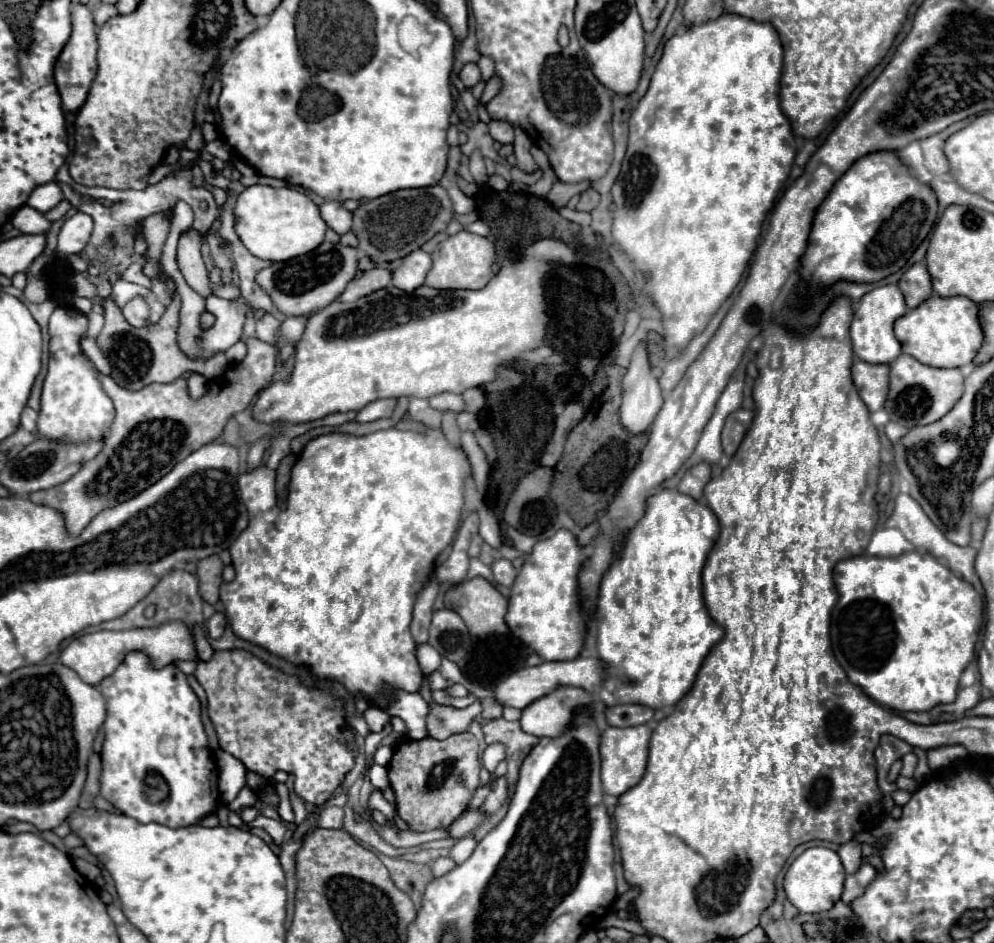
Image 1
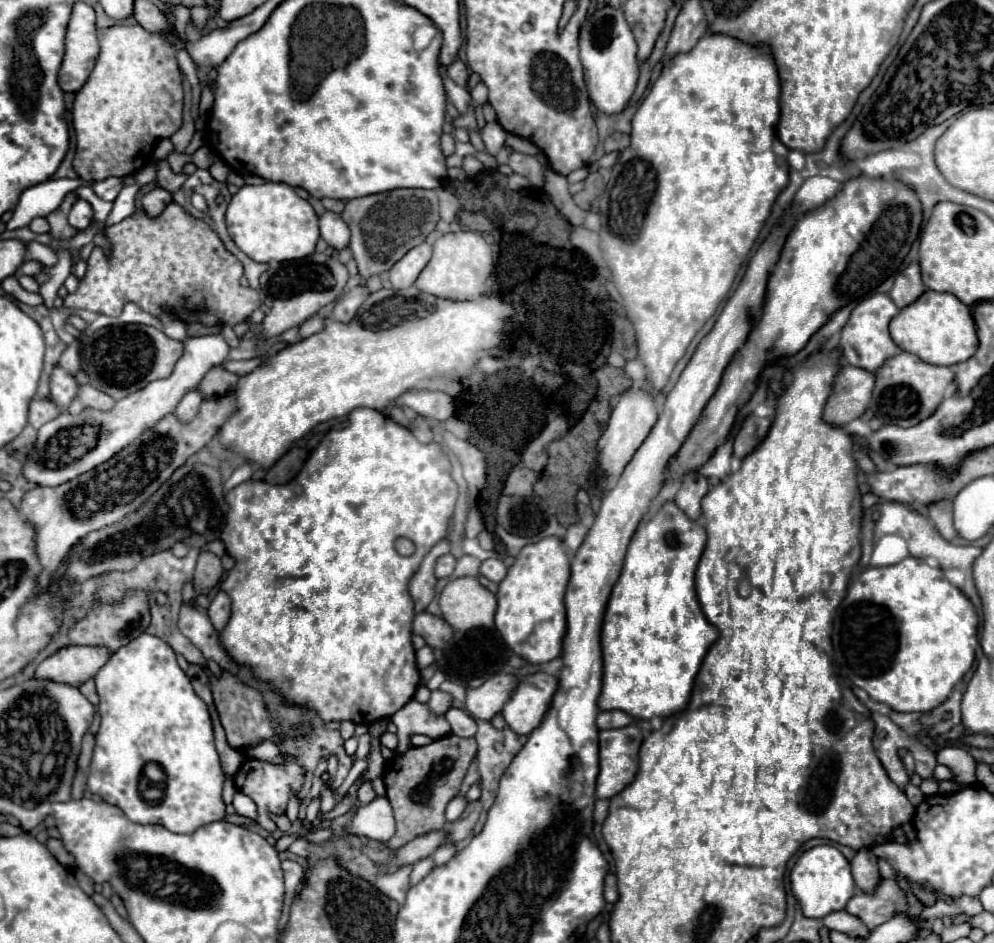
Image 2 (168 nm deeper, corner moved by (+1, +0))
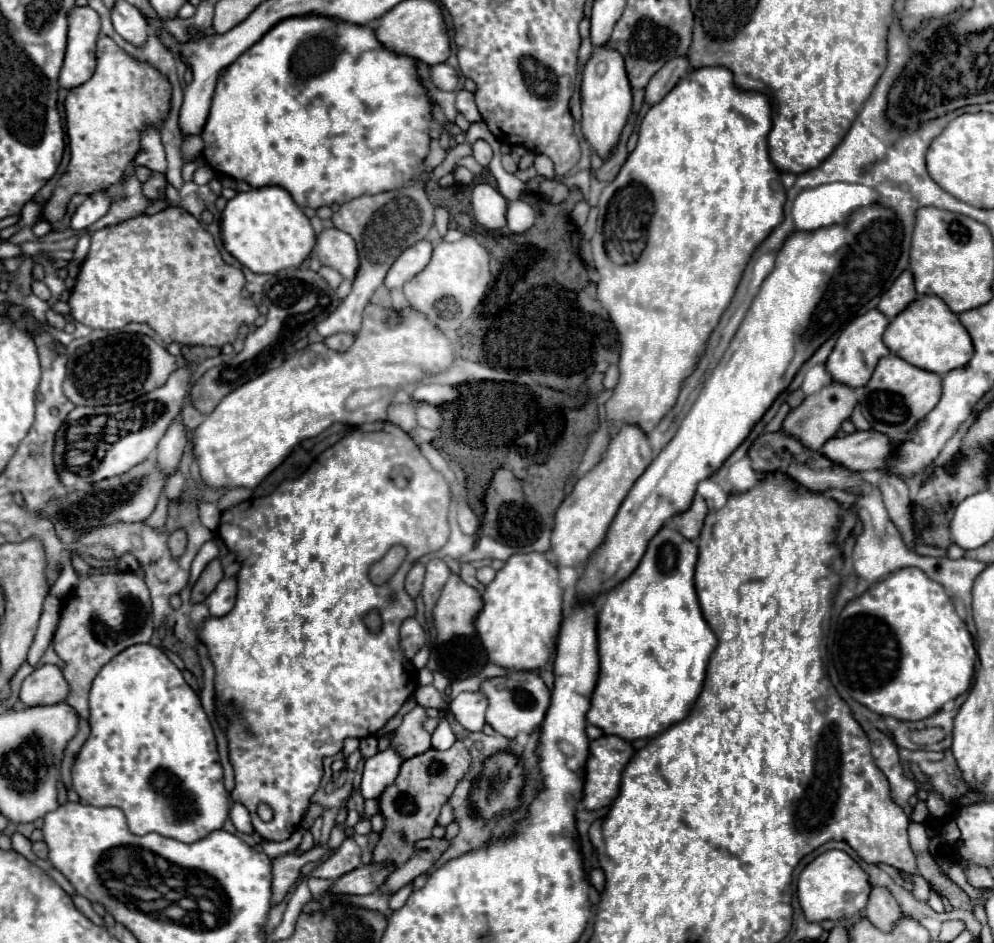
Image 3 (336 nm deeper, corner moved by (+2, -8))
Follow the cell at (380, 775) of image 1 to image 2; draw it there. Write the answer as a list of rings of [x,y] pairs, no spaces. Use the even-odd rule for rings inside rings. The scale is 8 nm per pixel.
[[[366,780],[366,782],[360,786],[360,790],[358,790],[358,804],[360,804],[360,806],[362,806],[362,804],[368,804],[368,802],[374,800],[374,798],[376,798],[376,790],[374,790],[372,782]]]

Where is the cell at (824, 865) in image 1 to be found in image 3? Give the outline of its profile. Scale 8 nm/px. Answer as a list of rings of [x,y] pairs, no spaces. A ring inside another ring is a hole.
[[[827,850],[817,856],[805,870],[799,874],[797,882],[797,898],[809,922],[823,922],[823,920],[845,920],[861,914],[867,906],[869,898],[869,876],[865,870],[843,850]]]

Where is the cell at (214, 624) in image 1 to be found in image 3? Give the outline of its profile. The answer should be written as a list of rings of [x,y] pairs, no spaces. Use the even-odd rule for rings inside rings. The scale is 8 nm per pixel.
[[[235,576],[223,578],[205,600],[211,616],[225,616],[235,606],[235,596],[237,596],[237,578]]]

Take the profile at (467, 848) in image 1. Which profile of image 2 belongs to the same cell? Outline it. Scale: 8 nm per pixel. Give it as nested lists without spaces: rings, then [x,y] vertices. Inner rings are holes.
[[[446,842],[446,846],[440,846],[434,854],[432,854],[432,860],[436,862],[436,866],[442,866],[446,864],[448,860],[452,860],[456,854],[456,844],[454,842]]]

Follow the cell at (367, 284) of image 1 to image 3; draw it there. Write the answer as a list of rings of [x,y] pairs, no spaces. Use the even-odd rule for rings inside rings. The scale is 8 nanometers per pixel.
[[[335,334],[335,336],[329,336],[329,338],[325,340],[325,344],[327,344],[331,350],[345,352],[345,350],[349,350],[349,346],[353,344],[353,336],[351,336],[351,334]]]

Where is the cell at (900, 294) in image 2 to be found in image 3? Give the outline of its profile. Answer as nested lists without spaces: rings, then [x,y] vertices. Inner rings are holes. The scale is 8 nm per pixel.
[[[903,270],[903,274],[893,282],[893,286],[883,294],[881,302],[877,304],[877,310],[883,312],[889,320],[893,320],[915,298],[917,292],[913,290],[913,274],[911,270]]]

